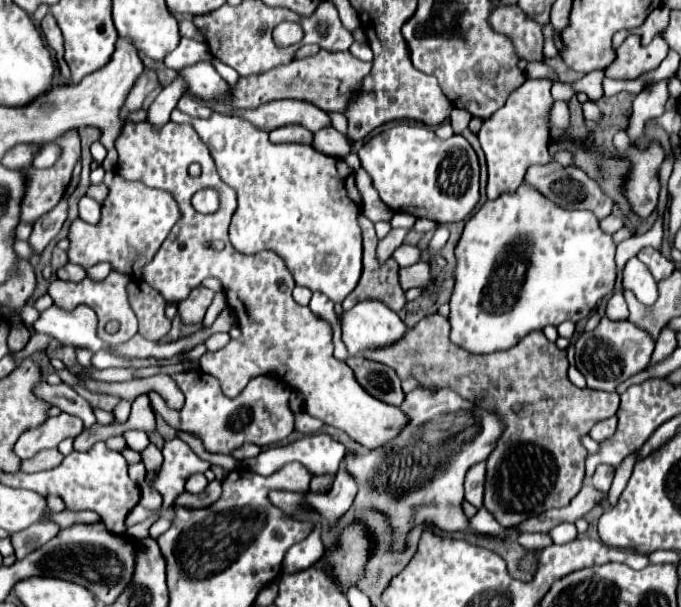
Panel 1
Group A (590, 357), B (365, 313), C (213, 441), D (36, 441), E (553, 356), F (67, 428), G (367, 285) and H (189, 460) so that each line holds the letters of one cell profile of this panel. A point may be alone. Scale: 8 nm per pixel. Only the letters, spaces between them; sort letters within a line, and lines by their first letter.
A
B
C
D F
E
G
H

